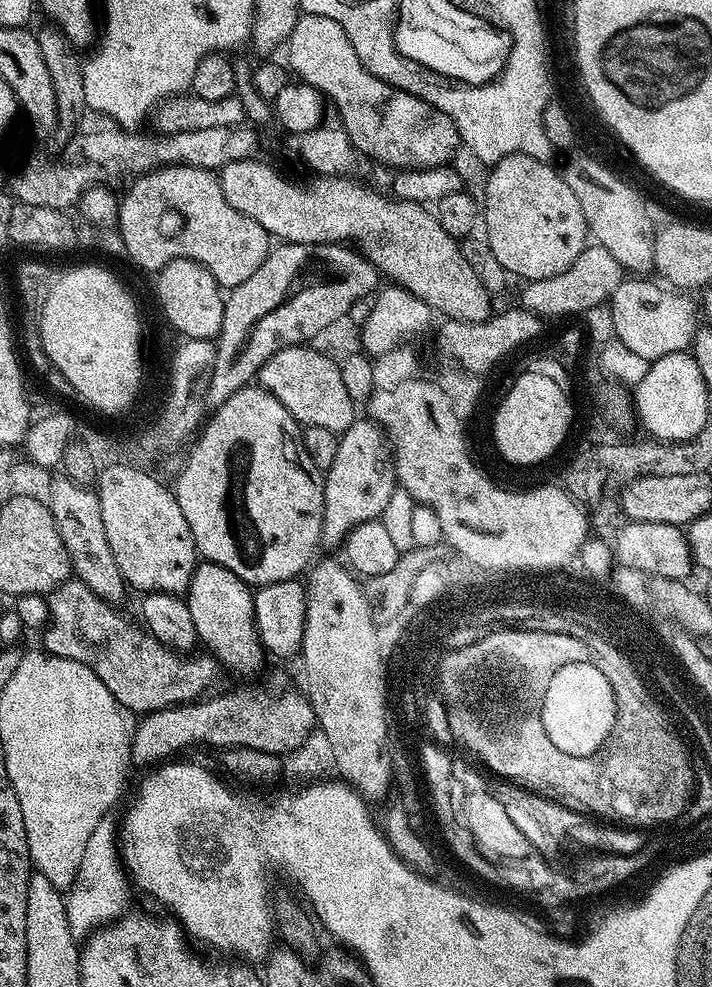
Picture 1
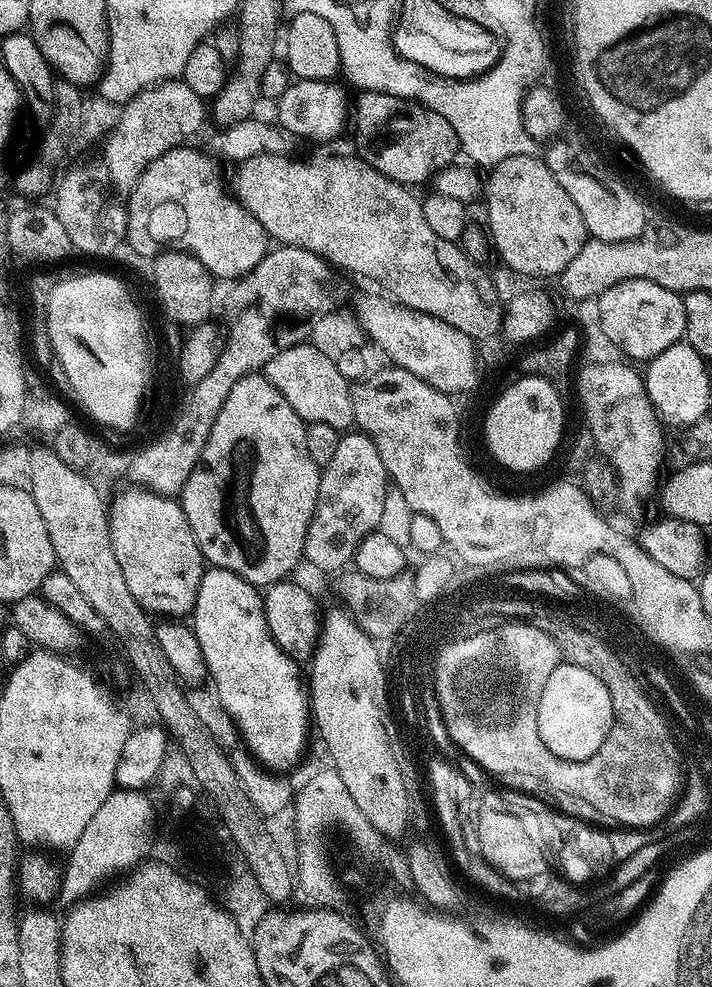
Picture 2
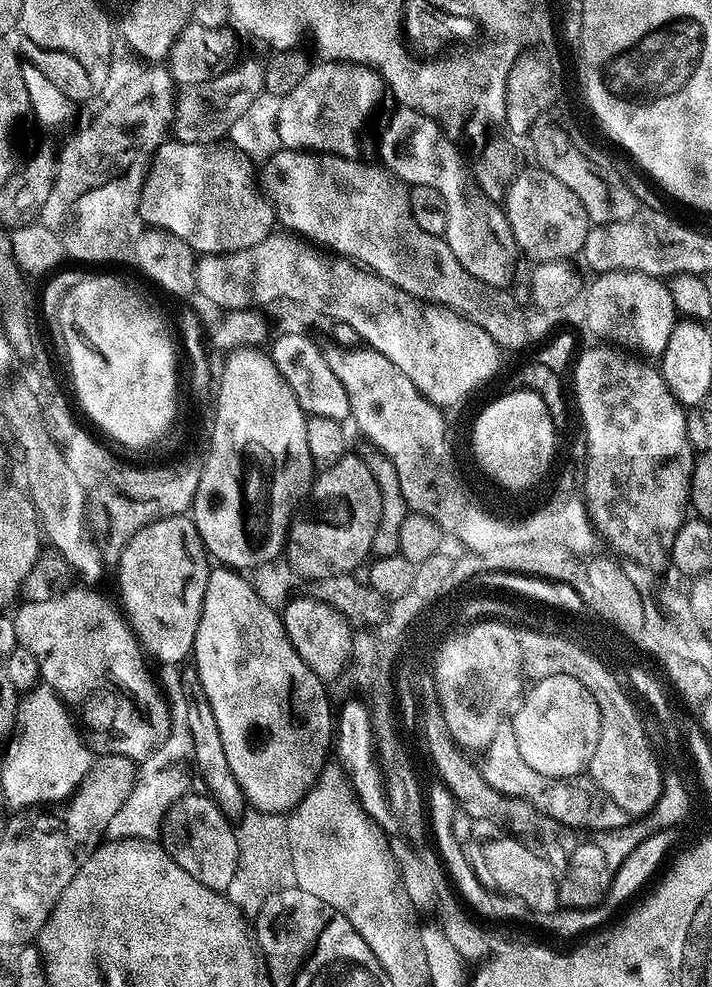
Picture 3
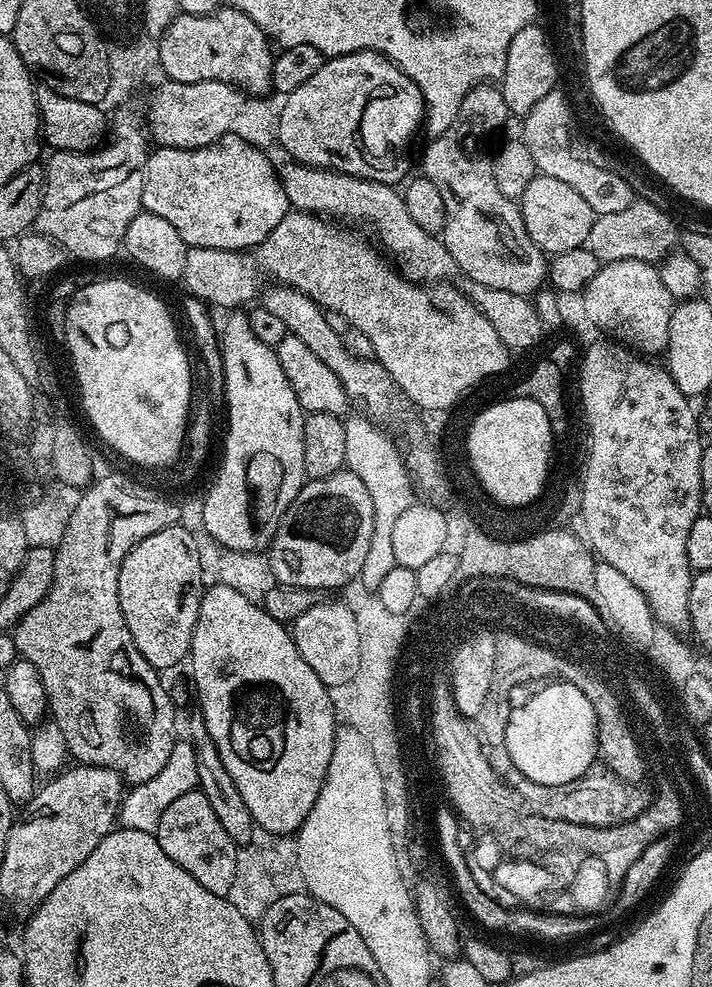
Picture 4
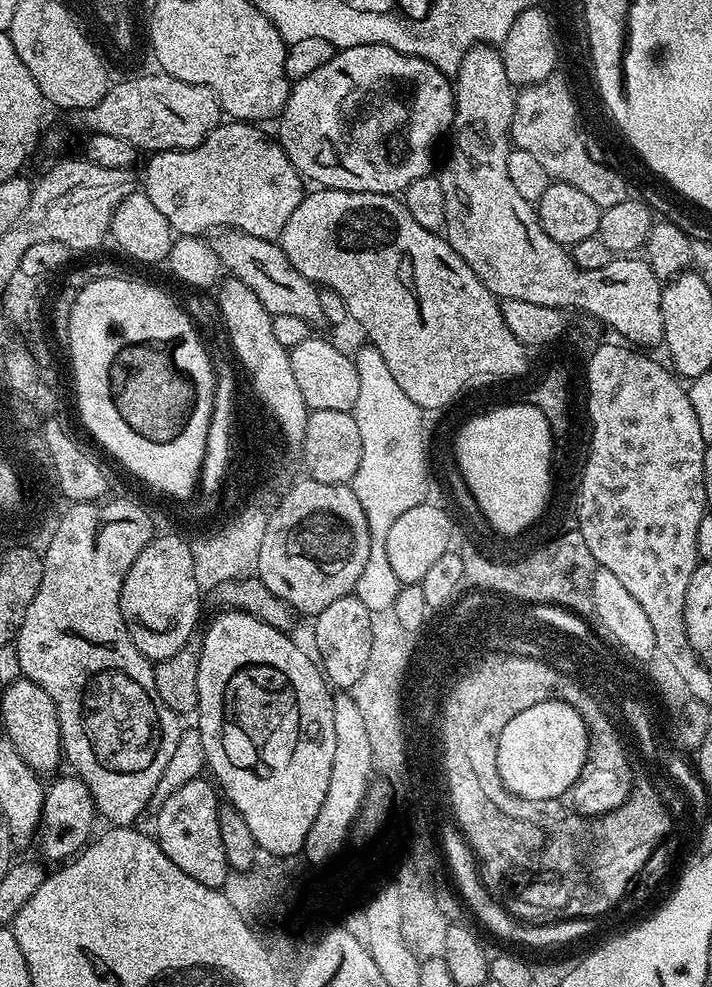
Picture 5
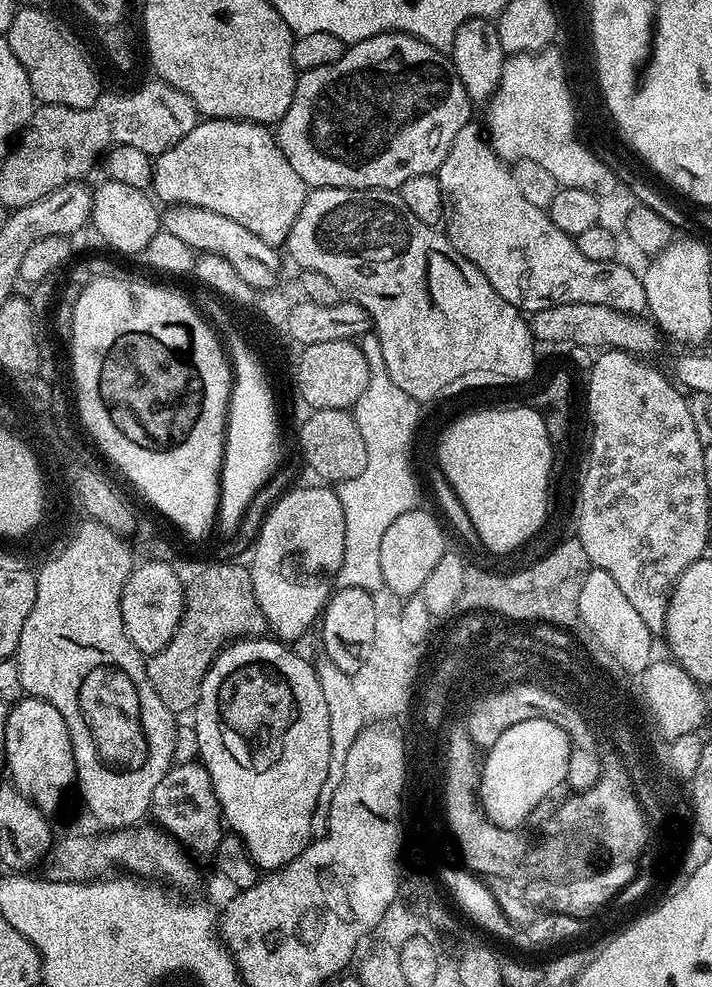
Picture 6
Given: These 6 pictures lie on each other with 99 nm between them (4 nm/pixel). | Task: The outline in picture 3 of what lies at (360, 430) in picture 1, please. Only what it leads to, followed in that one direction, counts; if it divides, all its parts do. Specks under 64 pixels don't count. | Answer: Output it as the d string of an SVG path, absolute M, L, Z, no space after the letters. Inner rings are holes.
M355 454L338 458L338 462L334 462L334 466L323 469L313 479L306 503L299 509L298 515L292 521L291 528L288 529L287 563L296 571L297 576L305 581L355 573L356 567L360 563L363 565L369 559L381 514L382 494L378 490L378 482L374 482L372 464Z

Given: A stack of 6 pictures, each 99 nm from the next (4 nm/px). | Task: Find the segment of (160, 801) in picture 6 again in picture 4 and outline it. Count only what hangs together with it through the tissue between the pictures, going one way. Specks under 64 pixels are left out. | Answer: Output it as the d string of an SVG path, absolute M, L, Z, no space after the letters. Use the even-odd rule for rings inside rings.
M193 790L175 799L162 812L154 835L158 846L162 846L168 857L182 866L182 870L186 870L186 874L190 874L194 882L210 890L210 894L227 897L234 881L238 846L232 841L230 834L226 834L222 822L218 822L214 806L210 806L206 794Z

